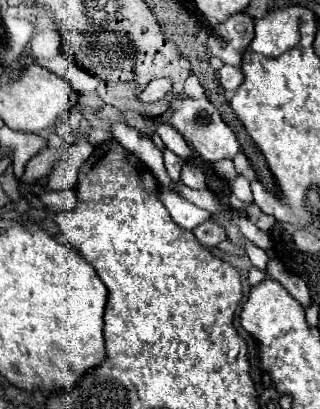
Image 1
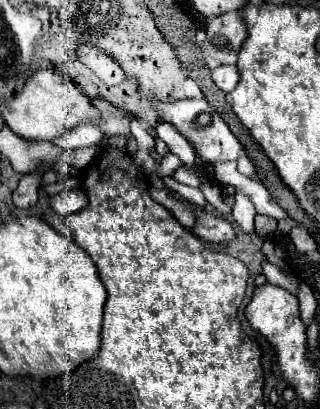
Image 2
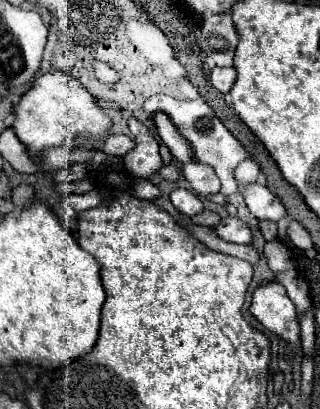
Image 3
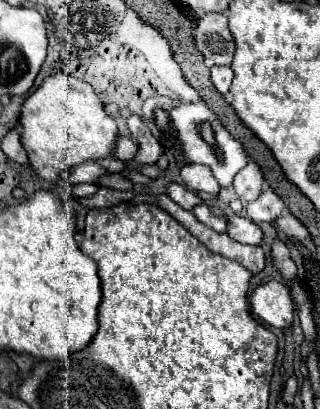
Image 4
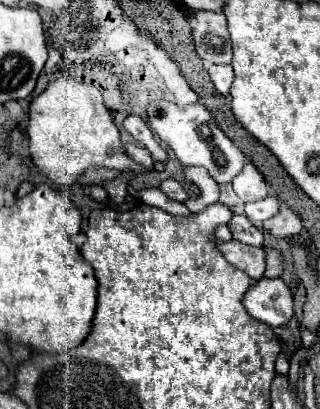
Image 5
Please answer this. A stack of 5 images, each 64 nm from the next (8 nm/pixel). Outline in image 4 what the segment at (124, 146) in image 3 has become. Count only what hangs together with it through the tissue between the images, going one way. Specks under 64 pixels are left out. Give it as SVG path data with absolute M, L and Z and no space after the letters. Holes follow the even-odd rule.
M118 136L118 140L116 140L116 150L114 150L114 156L118 156L120 160L124 160L124 158L132 158L132 156L136 154L136 150L138 150L138 146L136 146L136 142L134 142L132 138Z

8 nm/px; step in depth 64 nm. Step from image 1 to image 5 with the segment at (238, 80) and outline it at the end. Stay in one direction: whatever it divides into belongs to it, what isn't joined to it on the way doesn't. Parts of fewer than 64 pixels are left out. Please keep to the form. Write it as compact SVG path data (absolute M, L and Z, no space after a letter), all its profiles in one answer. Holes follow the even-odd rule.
M210 66L210 76L212 76L212 82L214 82L216 90L220 94L228 96L228 90L230 90L232 80L234 80L232 66Z

